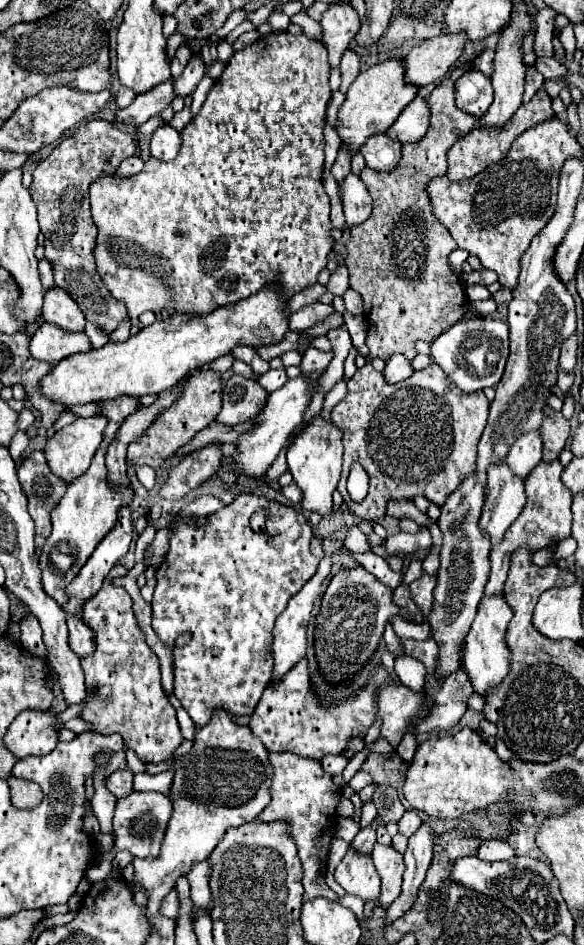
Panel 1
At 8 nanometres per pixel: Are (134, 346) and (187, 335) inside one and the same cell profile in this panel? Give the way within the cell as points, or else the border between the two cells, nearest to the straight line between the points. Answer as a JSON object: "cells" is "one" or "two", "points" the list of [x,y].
{"cells":"one","points":[[153,345]]}

